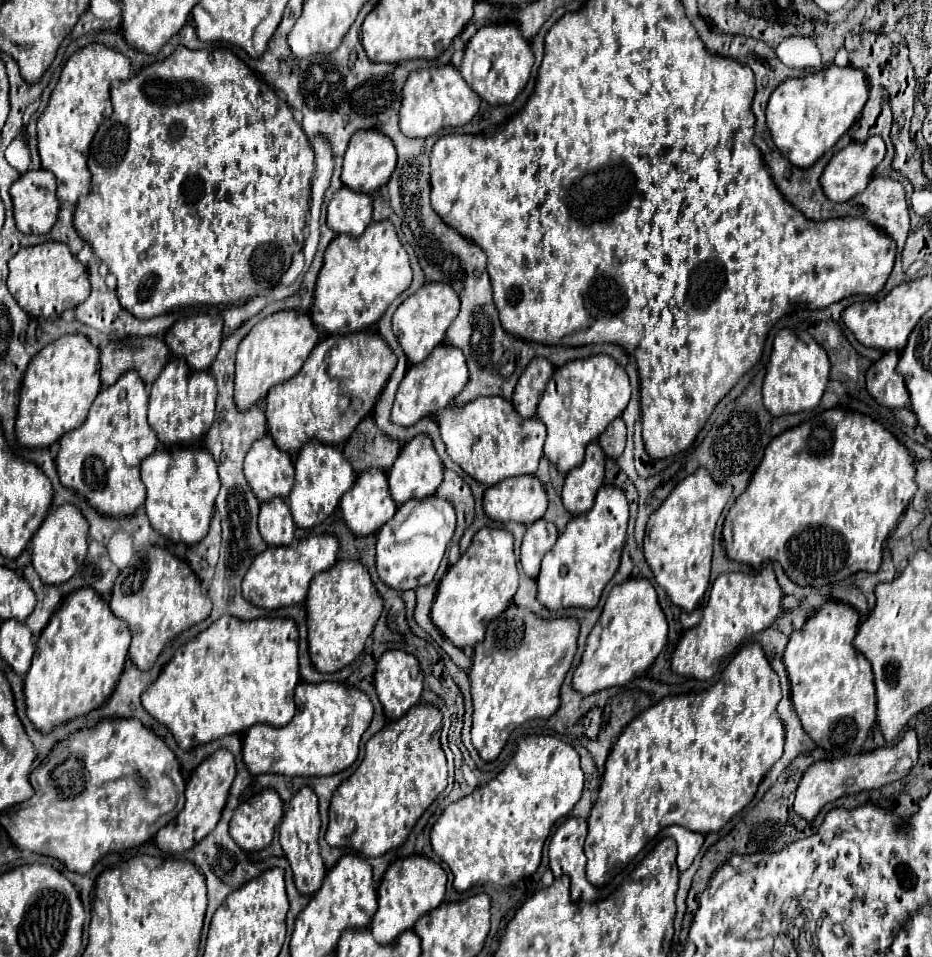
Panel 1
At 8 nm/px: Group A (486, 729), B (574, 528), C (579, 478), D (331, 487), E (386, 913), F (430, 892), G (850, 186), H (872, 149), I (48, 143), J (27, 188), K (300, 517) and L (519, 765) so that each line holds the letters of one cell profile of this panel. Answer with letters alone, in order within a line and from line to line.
A
B
C
D K
E F
G H
I
J
L

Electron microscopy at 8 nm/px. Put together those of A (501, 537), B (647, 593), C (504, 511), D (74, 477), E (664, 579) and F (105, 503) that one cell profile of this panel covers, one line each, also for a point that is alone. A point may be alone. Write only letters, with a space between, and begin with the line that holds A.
A
B
C
D F
E

